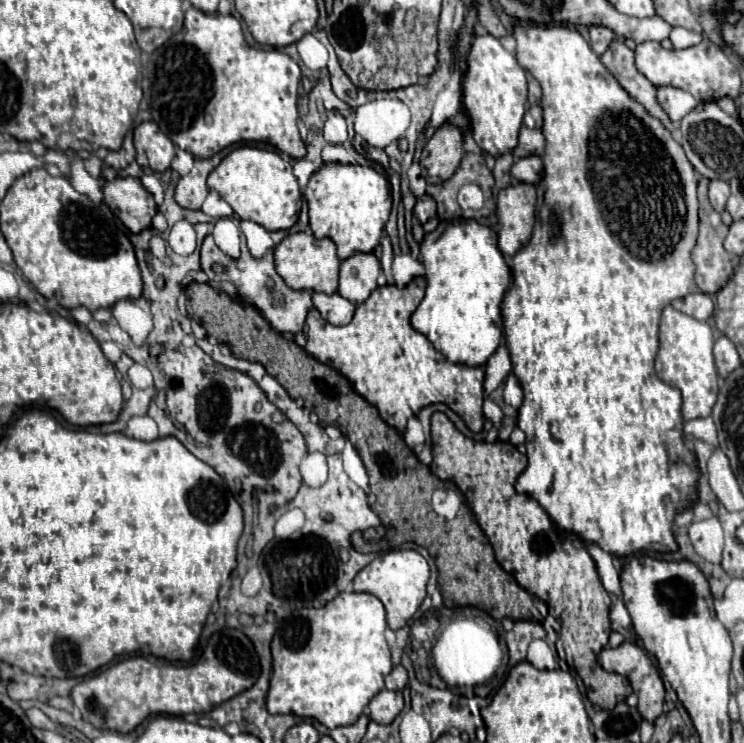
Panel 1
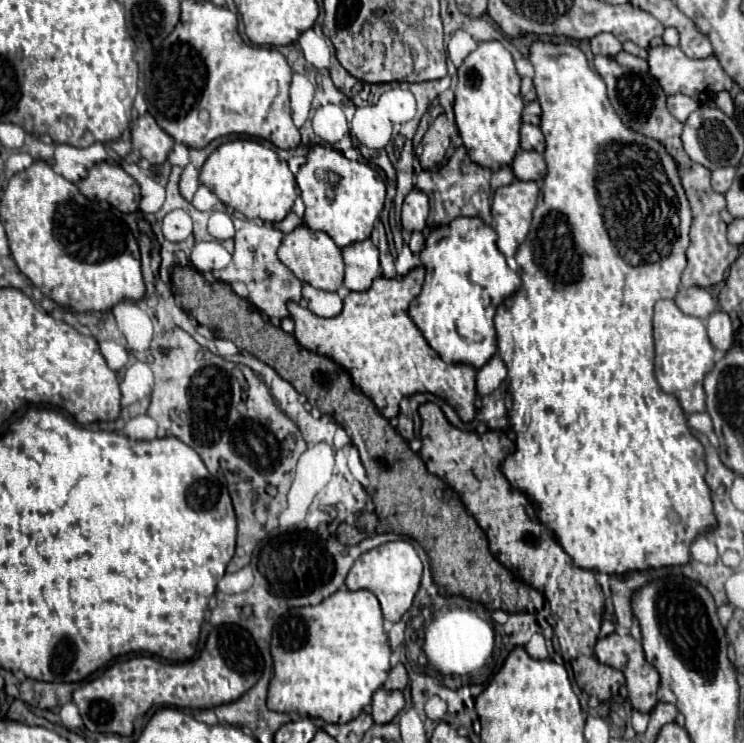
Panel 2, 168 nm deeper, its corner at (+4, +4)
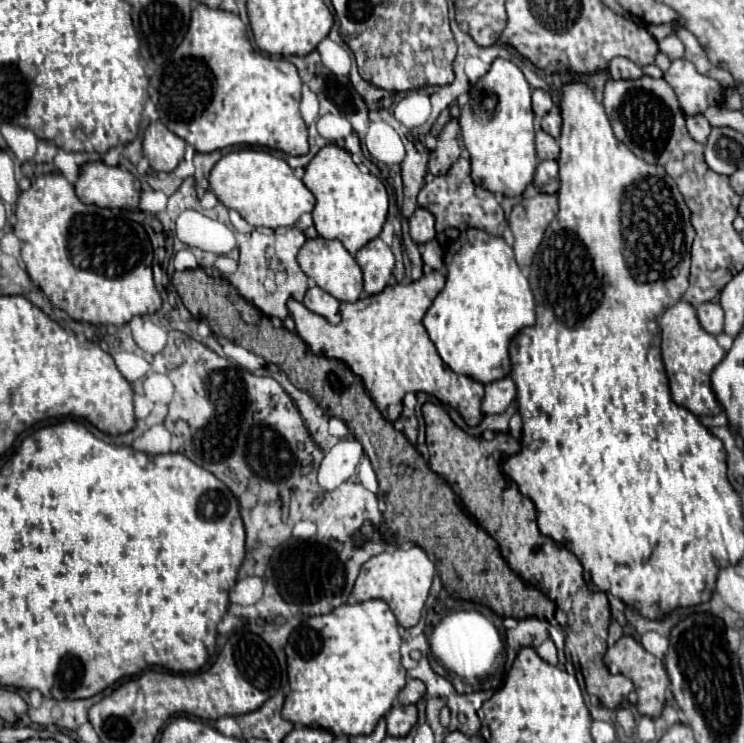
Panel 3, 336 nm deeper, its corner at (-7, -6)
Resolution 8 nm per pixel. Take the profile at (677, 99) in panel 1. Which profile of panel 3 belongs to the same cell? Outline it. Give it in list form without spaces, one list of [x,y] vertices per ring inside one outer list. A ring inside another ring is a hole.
[[[697,114],[697,116],[687,116],[687,130],[695,142],[705,144],[707,134],[711,132],[711,126],[703,114]]]

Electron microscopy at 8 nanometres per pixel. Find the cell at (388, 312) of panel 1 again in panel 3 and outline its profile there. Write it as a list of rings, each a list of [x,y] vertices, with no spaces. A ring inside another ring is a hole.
[[[433,270],[411,284],[387,286],[379,294],[359,298],[357,302],[343,302],[343,320],[339,326],[331,326],[323,316],[313,314],[297,300],[289,300],[287,308],[295,320],[297,334],[311,348],[311,352],[345,362],[351,372],[363,380],[375,406],[389,422],[399,420],[405,394],[427,392],[439,398],[443,404],[453,406],[469,426],[477,426],[483,420],[483,384],[451,372],[451,368],[441,360],[421,322],[443,286],[445,276]]]

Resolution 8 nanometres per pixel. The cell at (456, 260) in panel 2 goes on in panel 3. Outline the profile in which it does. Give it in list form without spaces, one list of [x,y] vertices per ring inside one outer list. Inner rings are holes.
[[[463,230],[459,238],[451,244],[445,254],[445,268],[447,268],[447,282],[445,288],[437,294],[431,308],[423,318],[423,326],[429,332],[431,342],[435,344],[443,362],[455,372],[465,374],[481,384],[489,384],[499,380],[511,372],[509,362],[509,342],[511,338],[525,326],[535,324],[535,300],[529,288],[527,278],[521,274],[513,248],[503,240],[487,234],[485,230]]]

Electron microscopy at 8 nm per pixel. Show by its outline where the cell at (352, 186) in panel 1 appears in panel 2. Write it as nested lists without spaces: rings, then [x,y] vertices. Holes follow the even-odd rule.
[[[314,146],[306,156],[306,164],[300,166],[296,182],[306,204],[304,222],[308,228],[326,232],[340,248],[370,236],[386,196],[386,186],[376,170],[362,162],[348,160],[340,150],[332,146]]]

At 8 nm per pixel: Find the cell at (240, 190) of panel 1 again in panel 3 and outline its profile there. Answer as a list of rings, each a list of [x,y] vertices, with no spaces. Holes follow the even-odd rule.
[[[239,150],[223,156],[211,170],[209,186],[221,204],[237,210],[255,228],[293,226],[301,214],[311,212],[315,206],[315,196],[295,178],[289,164],[263,150]]]

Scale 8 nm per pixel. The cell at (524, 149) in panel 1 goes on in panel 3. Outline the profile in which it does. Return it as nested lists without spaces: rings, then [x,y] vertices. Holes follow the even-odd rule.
[[[537,130],[535,132],[535,148],[539,160],[557,160],[559,158],[559,144],[555,138],[551,138],[547,132]]]

